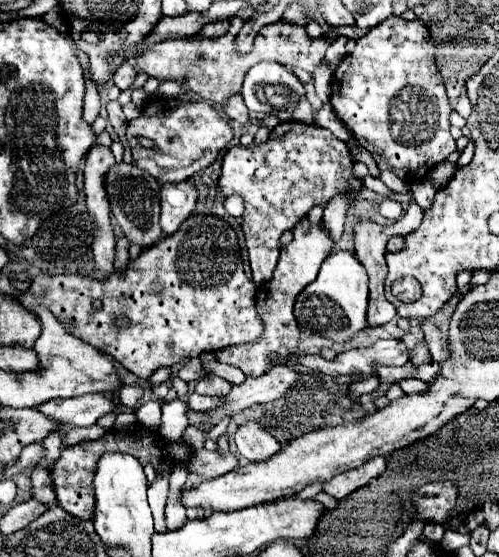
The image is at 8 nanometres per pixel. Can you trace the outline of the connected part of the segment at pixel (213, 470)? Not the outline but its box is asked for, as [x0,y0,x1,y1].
[189,450,239,480]

